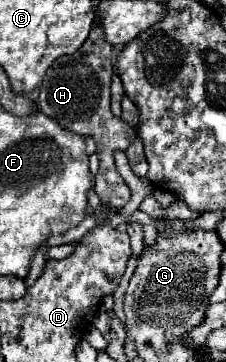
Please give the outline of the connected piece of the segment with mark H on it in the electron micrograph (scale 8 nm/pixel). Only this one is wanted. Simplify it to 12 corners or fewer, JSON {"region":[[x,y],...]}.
{"region":[[98,27],[44,75],[38,107],[92,137],[94,189],[122,209],[130,189],[114,165],[132,129],[110,111],[112,47]]}

